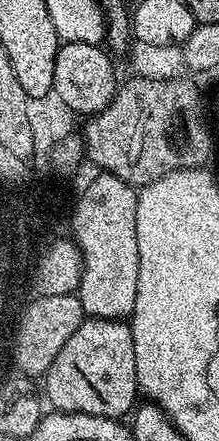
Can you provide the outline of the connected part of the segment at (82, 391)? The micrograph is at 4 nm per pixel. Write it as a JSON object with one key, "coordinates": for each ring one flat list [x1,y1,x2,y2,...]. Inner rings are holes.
{"coordinates":[[85,318,84,323,78,325,78,329,74,329,74,337,70,337,70,341,66,341,66,345,62,345,62,353,58,353,58,357,54,357,50,369,43,376,42,391,47,402,53,403,51,406,55,410,106,417,117,421,123,420,125,418,123,415,127,416,138,403,134,337,131,326,119,319]]}

